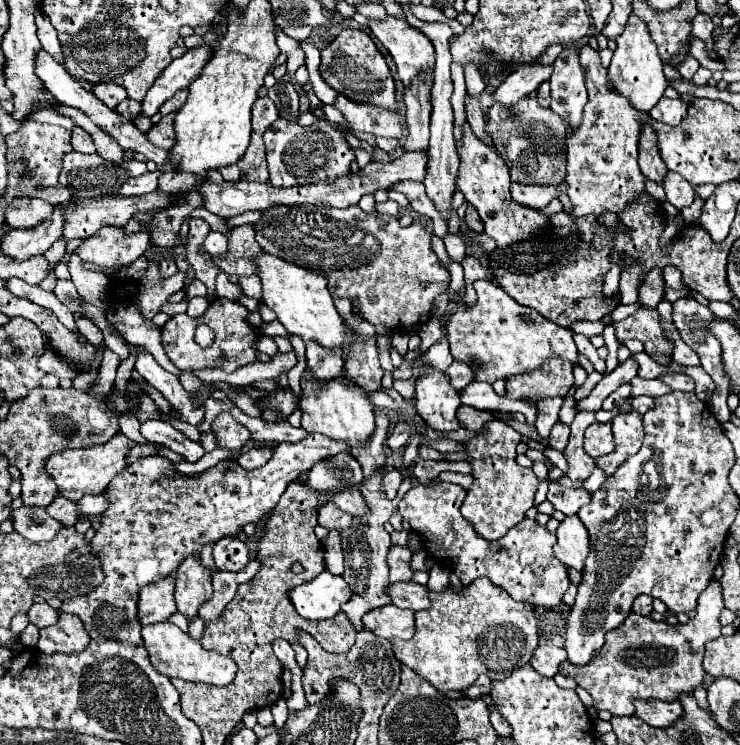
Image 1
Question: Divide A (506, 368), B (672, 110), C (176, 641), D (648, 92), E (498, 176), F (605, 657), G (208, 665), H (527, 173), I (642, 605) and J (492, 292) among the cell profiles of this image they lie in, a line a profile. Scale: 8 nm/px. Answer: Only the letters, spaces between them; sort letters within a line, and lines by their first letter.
A J
B
C G
D
E
F
H
I

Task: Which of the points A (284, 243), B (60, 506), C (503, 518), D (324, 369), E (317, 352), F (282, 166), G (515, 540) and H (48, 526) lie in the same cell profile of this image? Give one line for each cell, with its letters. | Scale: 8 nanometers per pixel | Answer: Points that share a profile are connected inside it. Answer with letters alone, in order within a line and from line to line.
A
B
C
D E
F
G
H

